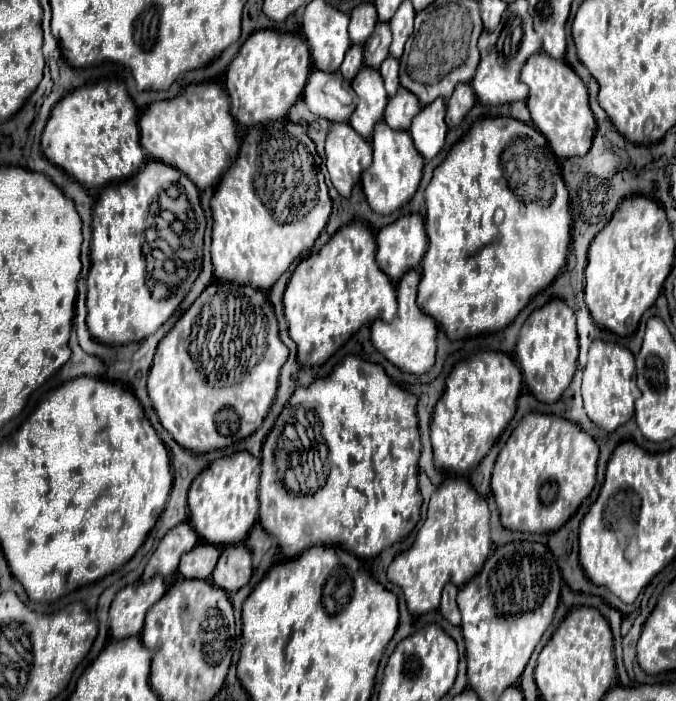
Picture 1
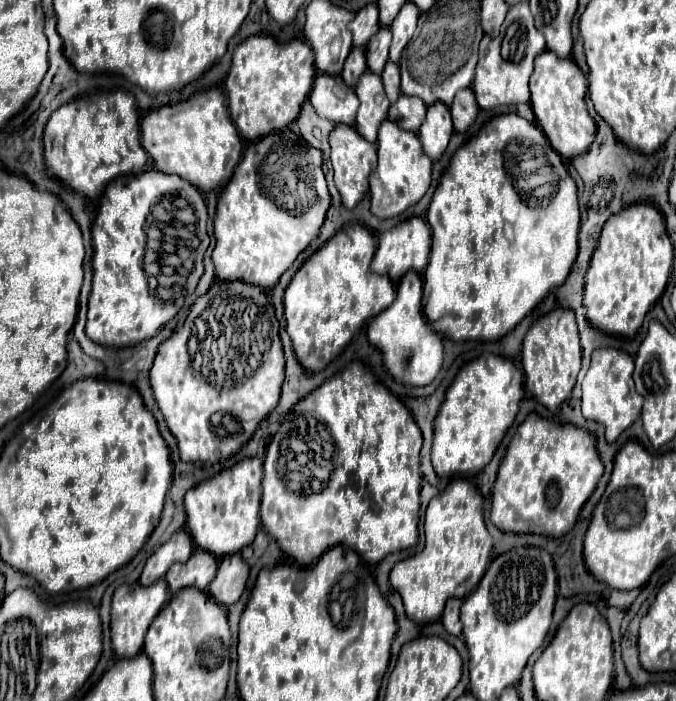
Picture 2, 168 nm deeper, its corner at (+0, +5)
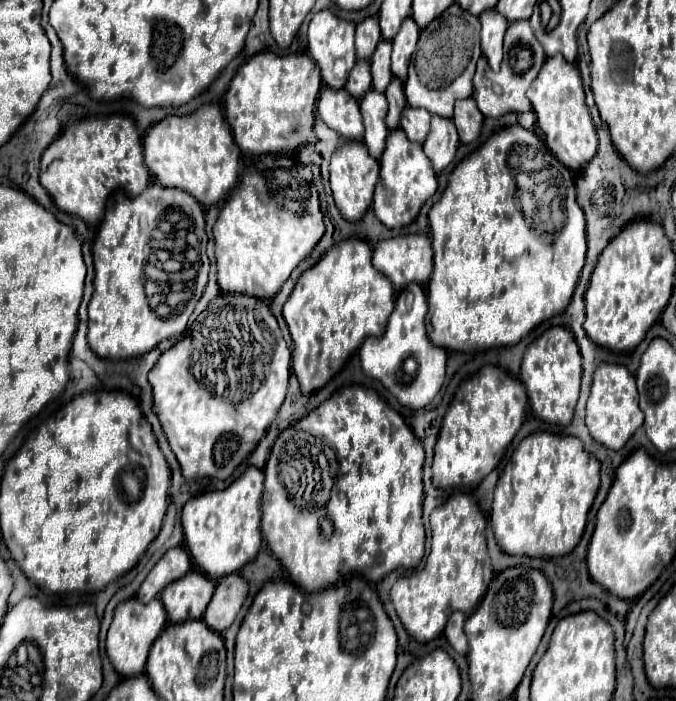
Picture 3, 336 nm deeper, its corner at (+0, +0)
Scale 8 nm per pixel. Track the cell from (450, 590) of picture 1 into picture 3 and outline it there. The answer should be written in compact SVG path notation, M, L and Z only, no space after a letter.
M452 612L452 616L448 618L448 624L446 624L446 630L444 630L448 642L450 642L452 648L454 648L456 652L460 652L460 654L466 654L466 652L468 652L468 640L466 640L466 634L464 634L464 630L462 630L464 620L466 620L464 614Z

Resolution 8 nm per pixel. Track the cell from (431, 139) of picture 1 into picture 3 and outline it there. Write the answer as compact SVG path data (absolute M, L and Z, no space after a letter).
M434 116L428 138L424 142L424 152L430 158L432 168L436 172L442 172L454 160L456 148L458 148L458 134L454 122L450 118Z

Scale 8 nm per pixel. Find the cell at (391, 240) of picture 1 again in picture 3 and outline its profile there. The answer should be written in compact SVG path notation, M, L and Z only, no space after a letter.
M408 234L376 244L372 266L380 270L396 290L408 282L428 282L432 274L432 242L428 234Z

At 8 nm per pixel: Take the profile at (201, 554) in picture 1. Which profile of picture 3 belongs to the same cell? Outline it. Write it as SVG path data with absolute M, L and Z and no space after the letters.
M190 570L176 582L170 582L160 596L170 622L200 618L212 600L214 584L216 582L208 582L204 574L196 574L196 570Z

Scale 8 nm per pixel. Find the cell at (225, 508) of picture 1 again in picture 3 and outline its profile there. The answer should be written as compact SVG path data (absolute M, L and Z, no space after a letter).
M248 466L246 472L236 478L228 488L198 494L190 498L182 508L184 546L188 548L194 564L212 580L238 572L250 562L262 544L260 534L260 500L262 500L264 474L256 466Z

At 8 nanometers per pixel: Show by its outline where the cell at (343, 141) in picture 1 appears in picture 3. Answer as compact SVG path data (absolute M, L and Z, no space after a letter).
M346 140L332 154L332 160L330 160L330 188L332 188L334 202L336 202L338 210L342 212L342 216L346 220L356 222L370 208L374 186L378 182L378 170L380 170L378 160L372 158L368 154L368 148L358 140Z

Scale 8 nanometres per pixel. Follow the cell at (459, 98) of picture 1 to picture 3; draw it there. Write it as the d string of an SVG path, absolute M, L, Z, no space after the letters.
M464 98L464 100L456 100L452 120L454 120L456 128L458 128L460 140L468 144L468 142L478 138L484 116L480 114L474 98Z

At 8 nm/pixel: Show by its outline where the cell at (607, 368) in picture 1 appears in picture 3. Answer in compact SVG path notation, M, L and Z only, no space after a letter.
M600 364L596 368L596 374L592 376L592 388L586 402L586 426L590 430L590 436L594 442L610 448L620 450L630 436L642 426L644 414L638 408L636 402L636 382L634 376L618 364Z

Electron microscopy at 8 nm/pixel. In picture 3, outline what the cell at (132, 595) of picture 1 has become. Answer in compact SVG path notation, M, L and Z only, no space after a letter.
M128 598L116 606L114 618L108 630L108 638L106 638L106 652L118 674L136 676L144 672L150 644L162 632L166 622L168 622L168 616L160 598L152 598L148 604L138 602L138 598Z

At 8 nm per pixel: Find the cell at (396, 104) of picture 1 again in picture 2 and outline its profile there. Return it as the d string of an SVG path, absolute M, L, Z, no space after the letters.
M400 95L400 99L394 105L390 105L390 111L388 111L388 119L392 123L412 133L418 133L424 117L426 117L424 101L410 95Z

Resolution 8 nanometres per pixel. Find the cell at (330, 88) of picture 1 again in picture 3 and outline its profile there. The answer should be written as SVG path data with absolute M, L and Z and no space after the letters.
M324 88L318 98L316 114L336 132L340 132L346 140L362 140L364 126L358 108L358 100L352 98L344 88L332 90Z

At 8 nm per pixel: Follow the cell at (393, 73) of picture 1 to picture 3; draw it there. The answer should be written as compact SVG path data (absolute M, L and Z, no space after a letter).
M392 78L392 82L386 88L386 98L388 98L388 116L386 116L386 126L396 128L400 120L400 112L406 106L406 96L404 96L404 84L398 78Z

